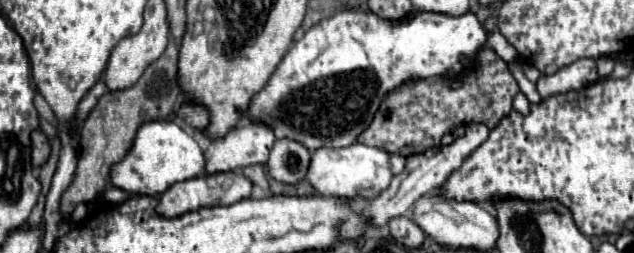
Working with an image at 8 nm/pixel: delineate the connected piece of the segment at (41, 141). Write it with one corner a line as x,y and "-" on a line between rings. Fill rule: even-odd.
42,131
32,133
32,165
40,167
50,157
50,141

